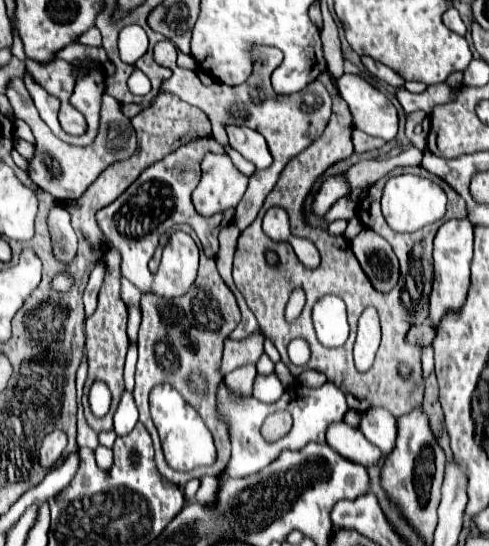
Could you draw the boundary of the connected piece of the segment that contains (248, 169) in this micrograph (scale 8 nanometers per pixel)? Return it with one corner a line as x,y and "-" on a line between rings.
226,147
226,153
230,155
230,159
232,159
232,163
238,167
238,171
240,173
244,173
246,177
250,177
250,175
254,175
254,171
256,171
256,165
252,163
252,161
246,161
238,151
234,151
232,147

